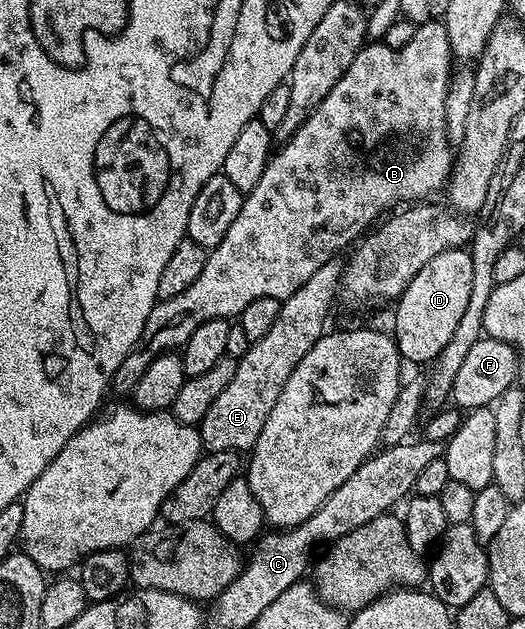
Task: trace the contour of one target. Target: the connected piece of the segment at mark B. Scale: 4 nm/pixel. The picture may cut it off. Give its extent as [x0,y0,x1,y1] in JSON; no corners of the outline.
[114,20,454,395]

